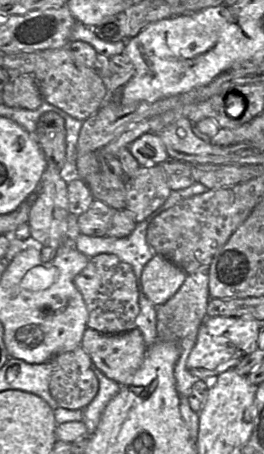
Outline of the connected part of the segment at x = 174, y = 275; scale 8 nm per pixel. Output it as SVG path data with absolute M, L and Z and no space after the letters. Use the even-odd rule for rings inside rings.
M156 254L144 267L141 283L146 297L155 305L164 304L180 289L187 273Z

